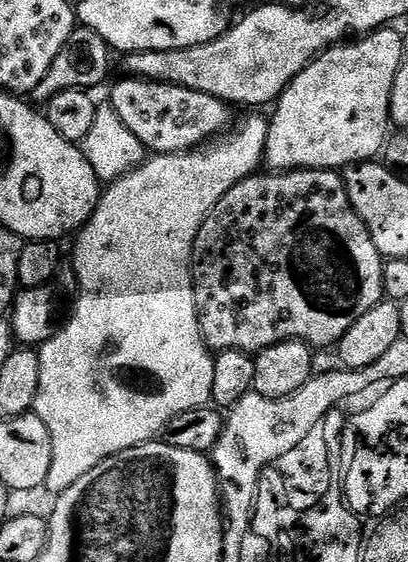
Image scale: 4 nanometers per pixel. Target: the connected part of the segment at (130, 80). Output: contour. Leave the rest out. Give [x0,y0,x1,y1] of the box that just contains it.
[111,76,231,155]

